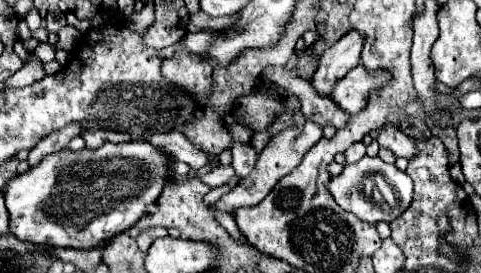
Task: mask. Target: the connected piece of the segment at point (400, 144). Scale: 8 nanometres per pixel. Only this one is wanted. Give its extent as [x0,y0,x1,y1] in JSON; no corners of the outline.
[378,124,416,158]

